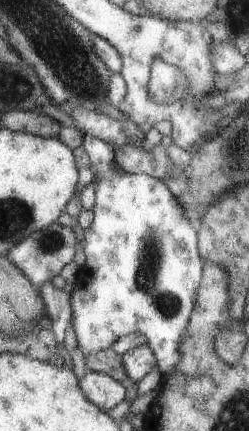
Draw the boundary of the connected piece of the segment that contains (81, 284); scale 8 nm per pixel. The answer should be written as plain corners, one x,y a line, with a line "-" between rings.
84,135
83,139
84,141
81,146
85,147
87,154
89,154
93,170
95,170
95,174
97,174
97,184
95,184
95,204
93,207
94,219
91,226
84,231
83,240
81,240
81,245
86,256
86,263
79,269
79,281
74,284
71,291
73,308
75,310
72,328
76,335
78,347
85,355
95,354
96,352
111,349
119,338
139,332
139,334
143,334
143,336
147,338
147,345
151,346
151,350
155,352
161,377
165,378
167,374
173,374
173,372
175,372
177,362
179,362
179,358
181,358
181,340
183,340
181,336
183,336
183,333
187,330
187,326
189,326
189,319
192,317
193,310
195,310
196,294
200,289
200,284
204,276
204,259
201,258
200,247
198,246
200,225
185,216
185,208
179,204
177,197
171,194
171,190
167,188
163,180
146,175
145,173
129,173
122,169
116,171
115,165
118,163
115,155
117,148
115,148
112,143
93,135

